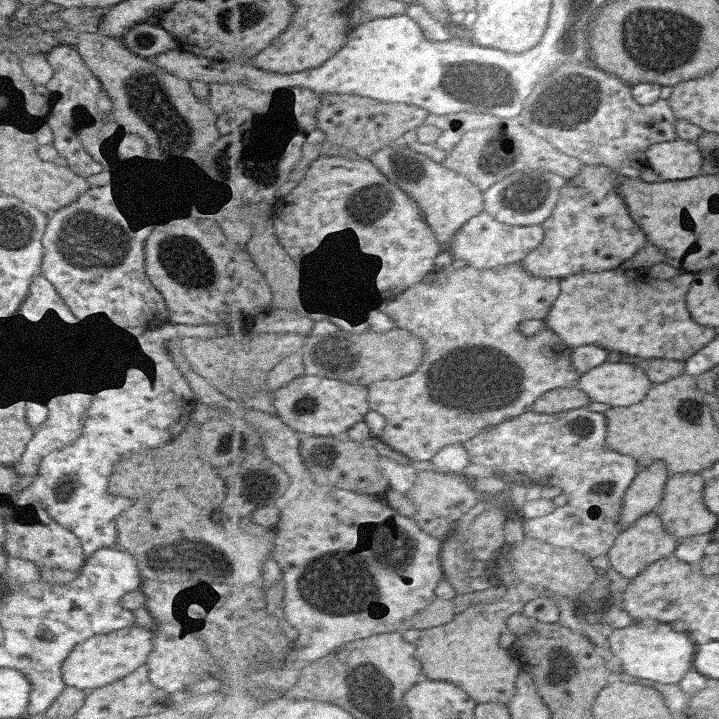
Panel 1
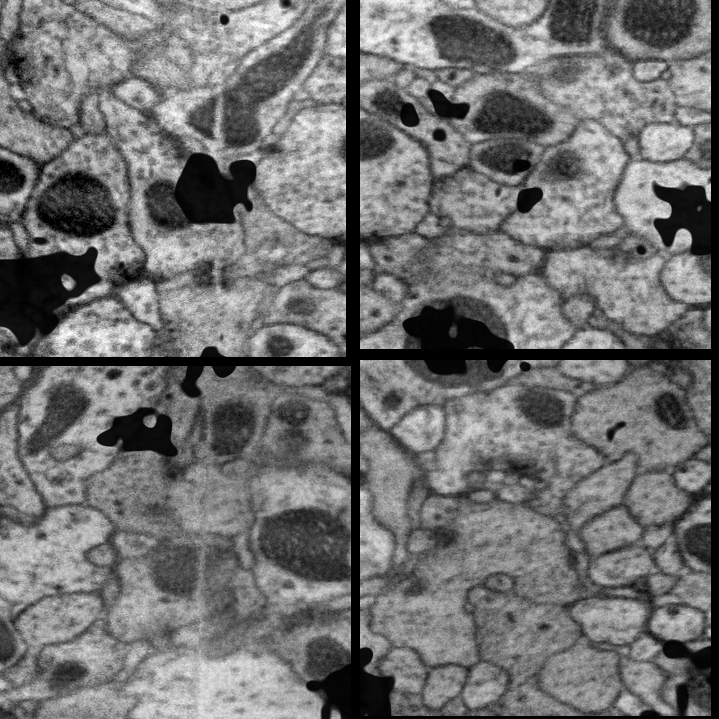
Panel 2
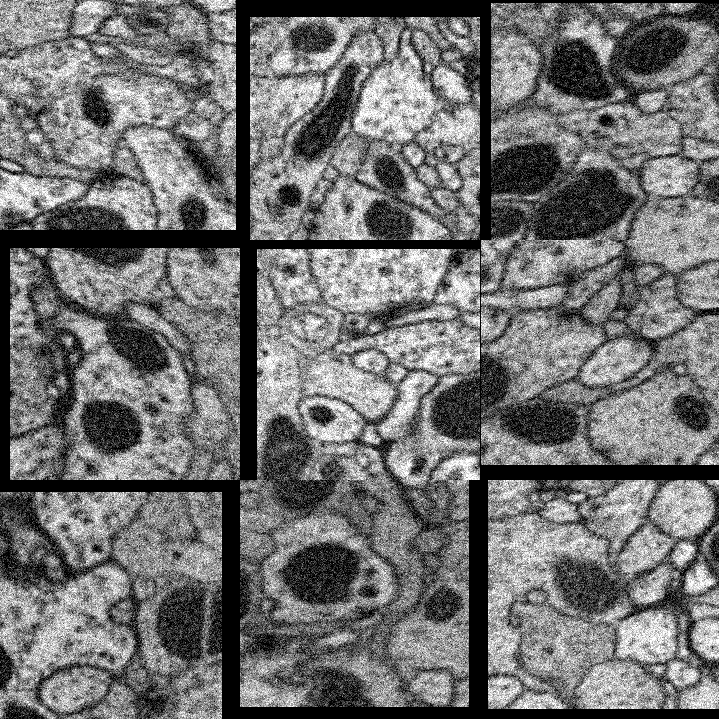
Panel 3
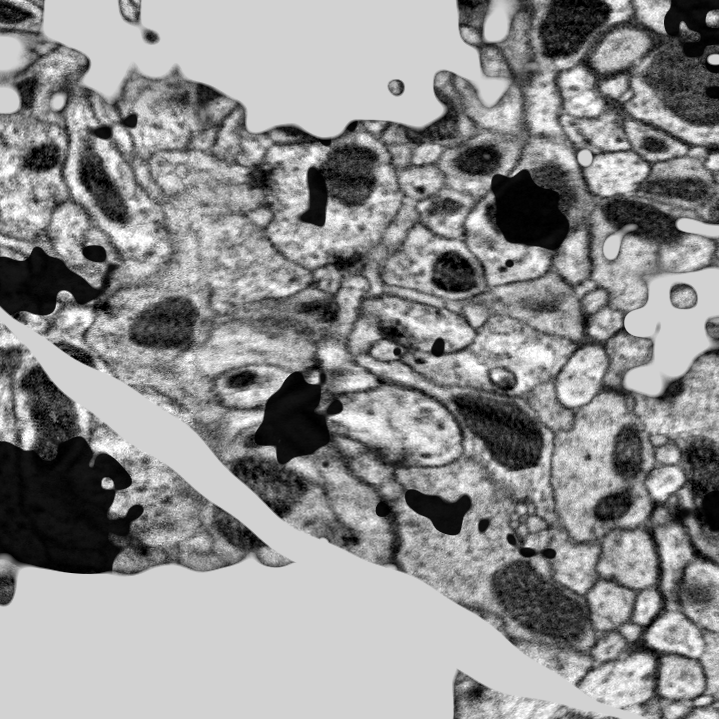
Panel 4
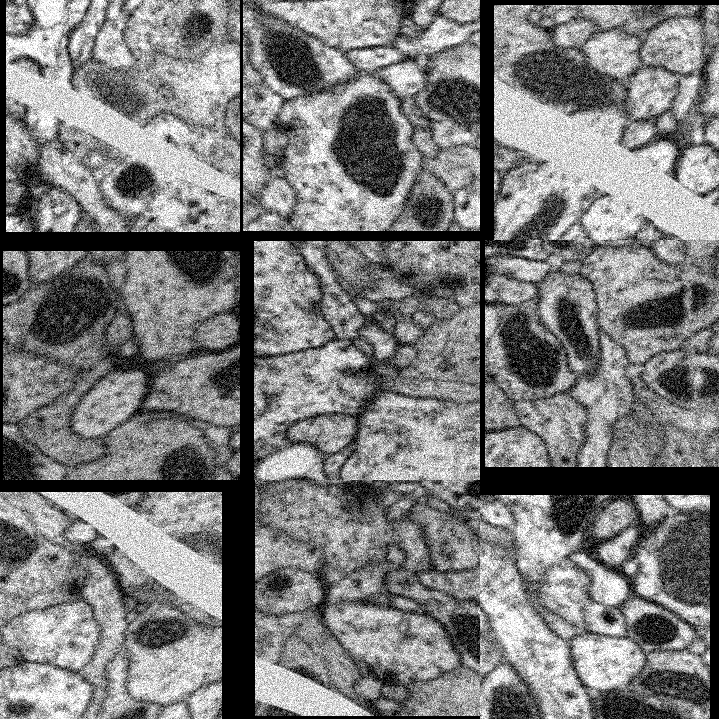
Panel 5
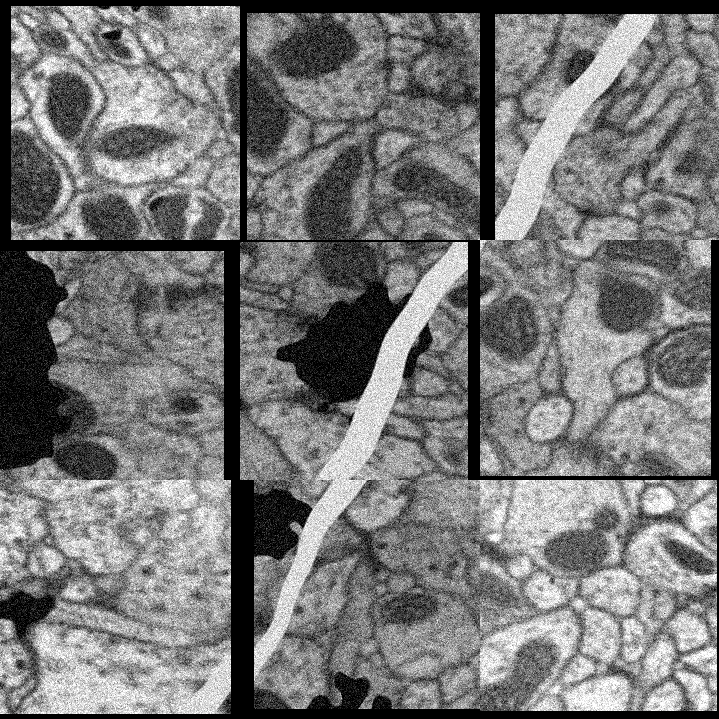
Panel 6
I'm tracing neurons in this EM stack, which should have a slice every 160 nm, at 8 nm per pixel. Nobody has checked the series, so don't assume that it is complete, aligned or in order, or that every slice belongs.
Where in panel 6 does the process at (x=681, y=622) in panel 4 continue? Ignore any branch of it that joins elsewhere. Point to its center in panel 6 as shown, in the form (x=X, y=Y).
(x=696, y=684)

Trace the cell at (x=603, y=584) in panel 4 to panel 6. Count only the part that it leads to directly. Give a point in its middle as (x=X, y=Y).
(x=602, y=629)

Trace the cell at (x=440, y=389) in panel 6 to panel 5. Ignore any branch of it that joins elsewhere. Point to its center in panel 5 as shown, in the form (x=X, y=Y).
(x=452, y=545)

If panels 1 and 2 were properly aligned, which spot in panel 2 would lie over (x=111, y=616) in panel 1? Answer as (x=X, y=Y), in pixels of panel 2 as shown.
(x=72, y=571)

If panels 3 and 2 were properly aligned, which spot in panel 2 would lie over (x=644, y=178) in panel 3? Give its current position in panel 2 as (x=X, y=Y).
(x=632, y=146)

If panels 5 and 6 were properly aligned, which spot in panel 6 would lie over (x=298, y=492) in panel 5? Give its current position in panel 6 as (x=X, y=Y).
(x=209, y=332)

